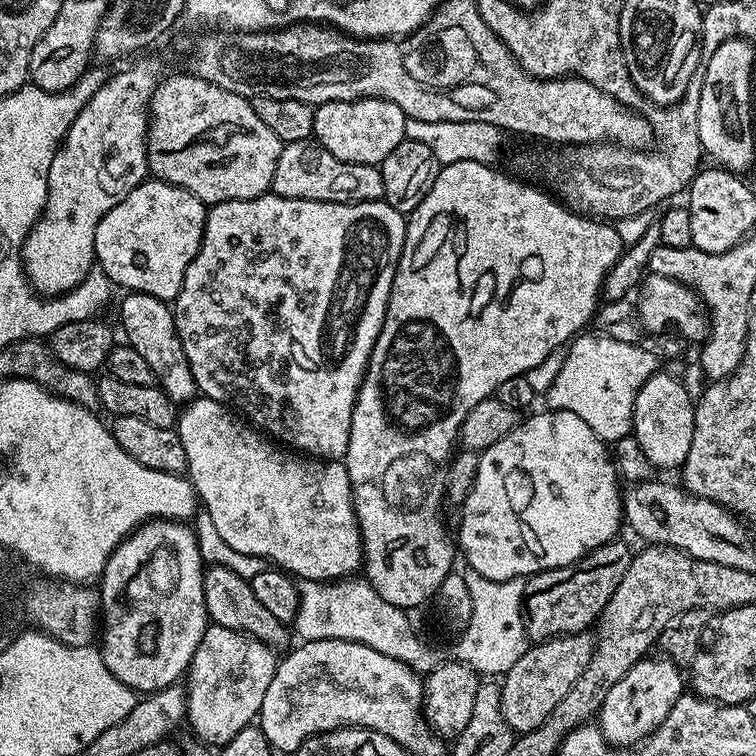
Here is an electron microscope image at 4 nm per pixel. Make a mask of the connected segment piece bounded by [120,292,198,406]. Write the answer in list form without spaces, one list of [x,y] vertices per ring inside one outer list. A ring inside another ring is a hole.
[[[128,292],[120,306],[120,316],[124,326],[125,341],[146,359],[158,379],[165,394],[178,406],[195,399],[198,389],[194,382],[193,371],[186,360],[181,338],[178,337],[176,317],[171,305],[154,298],[145,292]]]

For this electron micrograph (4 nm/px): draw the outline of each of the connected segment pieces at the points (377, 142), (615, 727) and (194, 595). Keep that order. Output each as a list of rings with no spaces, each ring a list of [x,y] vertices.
[[[367,96],[361,100],[335,100],[317,104],[314,108],[314,130],[312,136],[334,158],[355,164],[380,165],[406,139],[404,131],[408,117],[394,102],[386,102],[377,96]]]
[[[645,658],[630,666],[630,670],[626,670],[626,674],[622,674],[622,678],[618,678],[614,686],[610,686],[602,702],[598,713],[598,727],[613,746],[639,744],[655,728],[662,726],[674,702],[678,702],[678,698],[685,695],[686,676],[685,673],[684,676],[680,673],[683,671],[677,664],[667,658],[652,659]]]
[[[149,520],[116,547],[104,567],[98,588],[102,609],[102,639],[98,651],[110,674],[137,694],[151,694],[173,687],[179,681],[176,679],[187,673],[194,650],[198,650],[198,642],[202,642],[202,634],[210,623],[204,597],[206,561],[200,554],[200,541],[195,531],[188,527],[179,520]]]

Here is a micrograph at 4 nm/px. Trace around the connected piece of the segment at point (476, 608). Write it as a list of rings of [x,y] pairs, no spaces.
[[[467,569],[463,578],[470,591],[471,614],[470,622],[459,633],[455,657],[479,675],[502,676],[518,662],[528,647],[523,618],[525,579],[488,579],[472,569]]]

